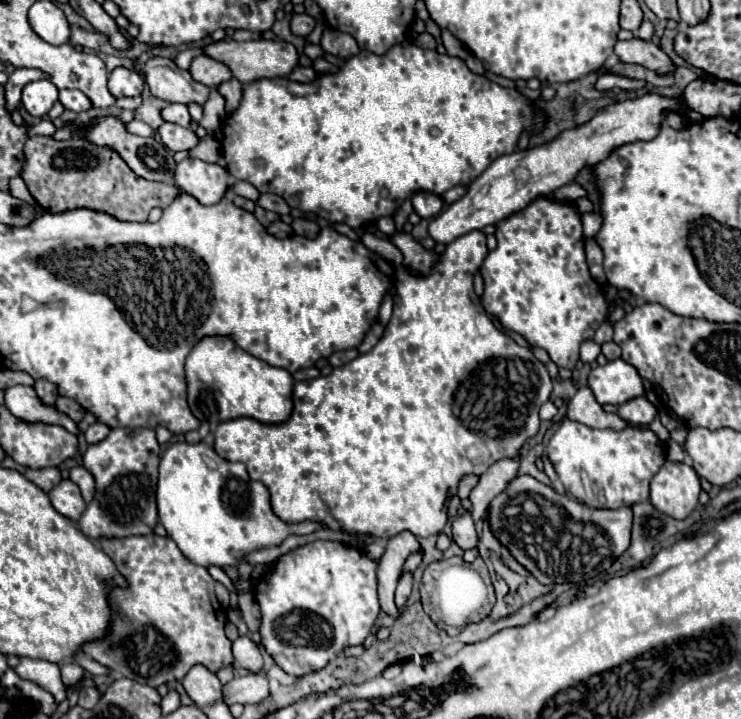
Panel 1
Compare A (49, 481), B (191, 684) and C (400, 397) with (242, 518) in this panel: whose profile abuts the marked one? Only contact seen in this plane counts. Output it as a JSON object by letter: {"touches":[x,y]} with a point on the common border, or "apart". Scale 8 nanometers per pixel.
{"A":"apart","B":"apart","C":{"touches":[267,490]}}

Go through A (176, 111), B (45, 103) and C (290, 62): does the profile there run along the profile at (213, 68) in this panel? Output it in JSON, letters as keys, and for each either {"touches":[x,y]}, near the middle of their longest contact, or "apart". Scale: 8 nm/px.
{"A":"apart","B":"apart","C":{"touches":[220,61]}}

